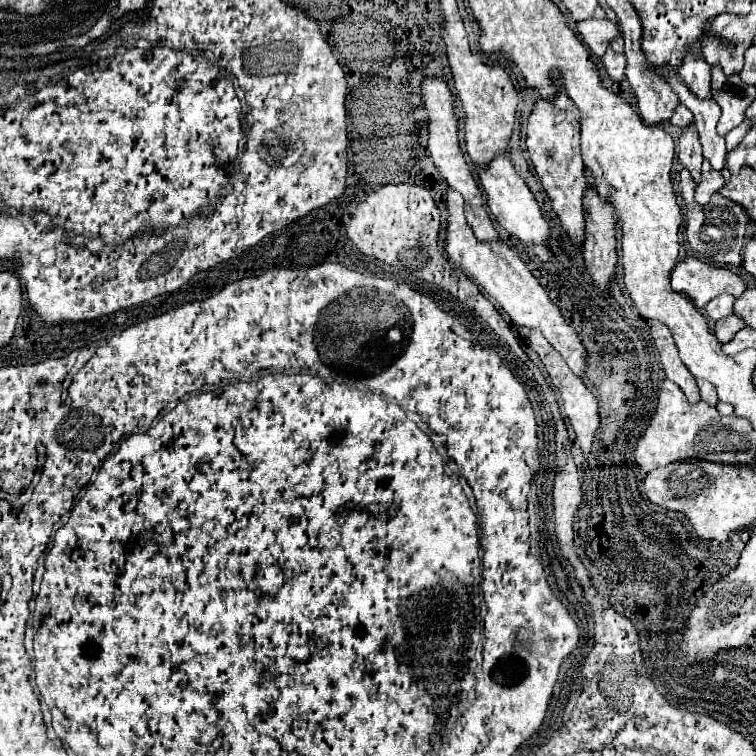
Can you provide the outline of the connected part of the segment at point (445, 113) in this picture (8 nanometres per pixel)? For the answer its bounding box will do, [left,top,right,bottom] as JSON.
[421,78,499,242]

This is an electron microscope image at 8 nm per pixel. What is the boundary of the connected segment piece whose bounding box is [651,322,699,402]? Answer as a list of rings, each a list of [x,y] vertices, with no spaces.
[[[651,322],[651,338],[655,342],[659,356],[661,356],[665,376],[685,392],[689,402],[697,402],[699,400],[699,388],[695,384],[693,374],[679,360],[679,354],[677,354],[677,348],[673,344],[669,330],[661,322]]]

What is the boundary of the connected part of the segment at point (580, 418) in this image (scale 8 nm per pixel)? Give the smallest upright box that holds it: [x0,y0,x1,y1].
[529,330,599,452]

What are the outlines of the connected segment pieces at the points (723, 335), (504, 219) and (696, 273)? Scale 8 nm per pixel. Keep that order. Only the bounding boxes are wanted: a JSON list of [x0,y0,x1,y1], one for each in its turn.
[[713,314,743,344],[475,156,551,244],[671,258,747,308]]

